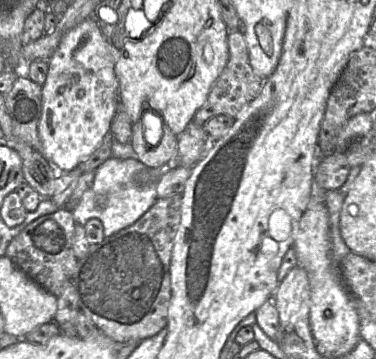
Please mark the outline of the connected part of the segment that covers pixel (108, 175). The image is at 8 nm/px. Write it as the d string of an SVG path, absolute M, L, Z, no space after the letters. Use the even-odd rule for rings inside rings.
M110 157L96 170L93 185L85 191L79 204L71 211L76 224L85 225L89 219L97 218L103 224L104 236L109 237L129 227L142 217L156 202L156 183L136 185L136 174L147 167L136 158L118 159ZM96 195L107 196L105 207L95 207Z

